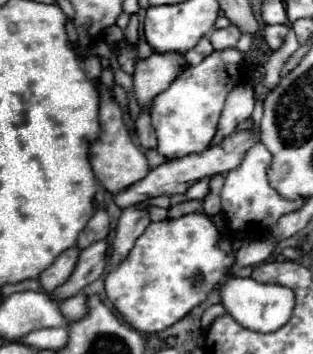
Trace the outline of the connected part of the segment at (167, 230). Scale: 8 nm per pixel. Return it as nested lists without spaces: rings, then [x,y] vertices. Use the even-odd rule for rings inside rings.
[[[188,214],[176,220],[168,218],[164,222],[150,222],[134,242],[128,256],[106,276],[104,288],[108,300],[138,332],[154,334],[170,328],[192,308],[202,304],[218,282],[230,274],[242,240],[230,240],[230,254],[218,246],[218,240],[220,232],[206,214]]]

